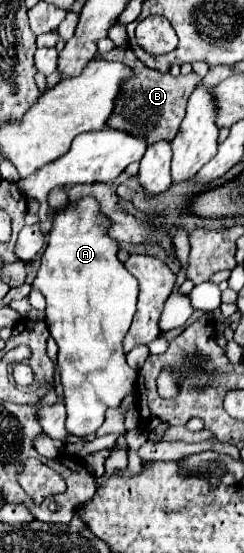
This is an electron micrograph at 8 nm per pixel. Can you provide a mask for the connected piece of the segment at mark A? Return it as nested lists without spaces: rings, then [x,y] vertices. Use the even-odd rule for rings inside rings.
[[[83,197],[77,205],[69,205],[65,211],[57,213],[53,217],[49,245],[33,279],[33,287],[37,287],[47,299],[45,321],[49,333],[59,345],[57,365],[67,407],[67,431],[71,435],[95,433],[105,419],[105,411],[109,407],[121,407],[123,397],[133,393],[137,387],[137,371],[127,365],[127,355],[123,351],[123,337],[137,305],[137,279],[117,259],[119,243],[107,235],[107,223],[109,219],[99,215],[99,207],[93,197]]]

